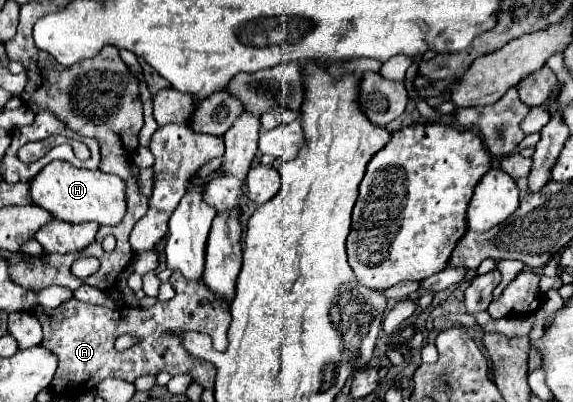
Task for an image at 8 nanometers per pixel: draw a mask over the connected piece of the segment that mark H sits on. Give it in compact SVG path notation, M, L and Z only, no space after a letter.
M53 160L47 164L31 182L31 198L33 204L43 206L55 218L71 224L81 222L97 222L97 224L119 224L125 216L127 208L127 194L125 194L125 180L115 174L105 174L99 170L81 170L65 160Z

